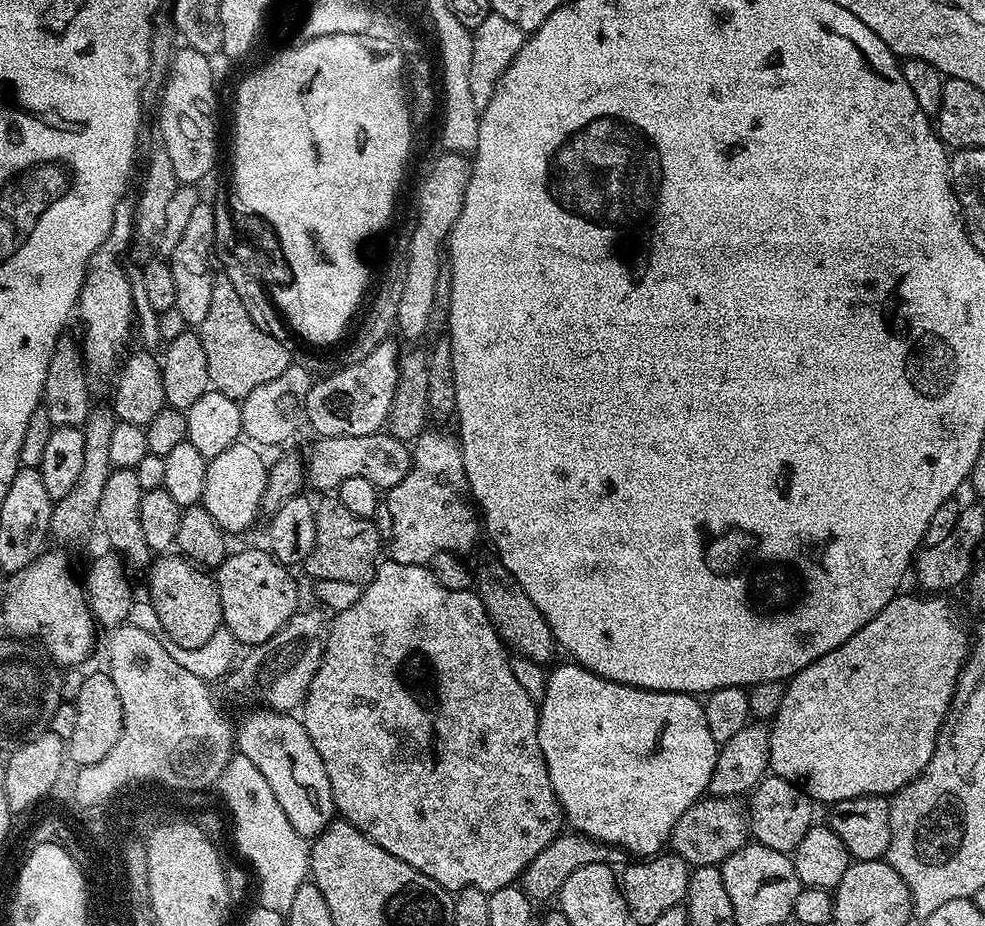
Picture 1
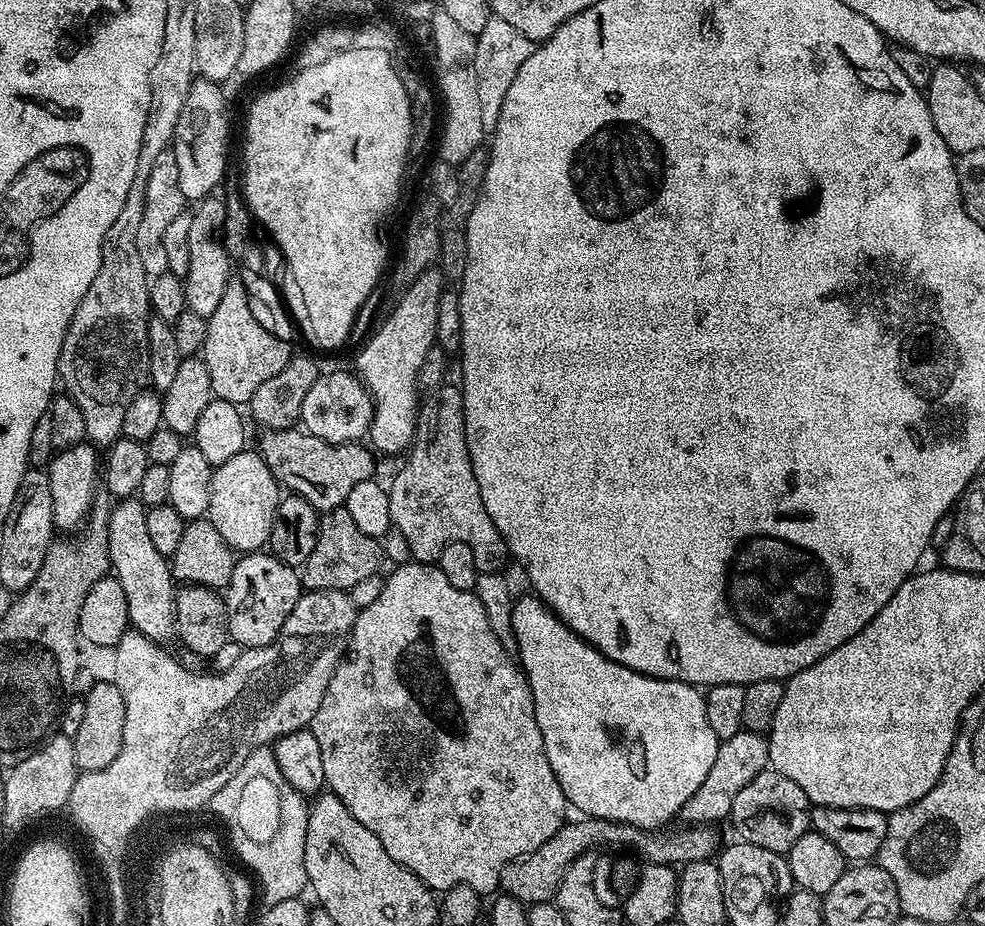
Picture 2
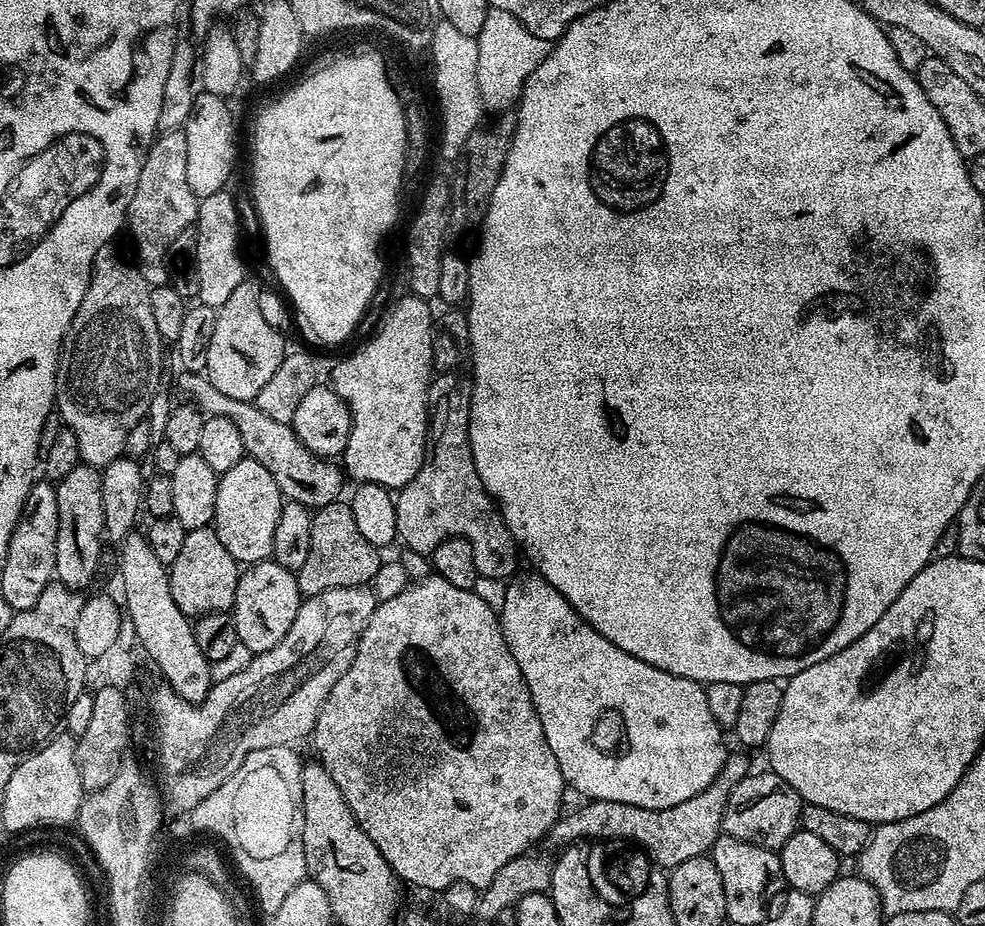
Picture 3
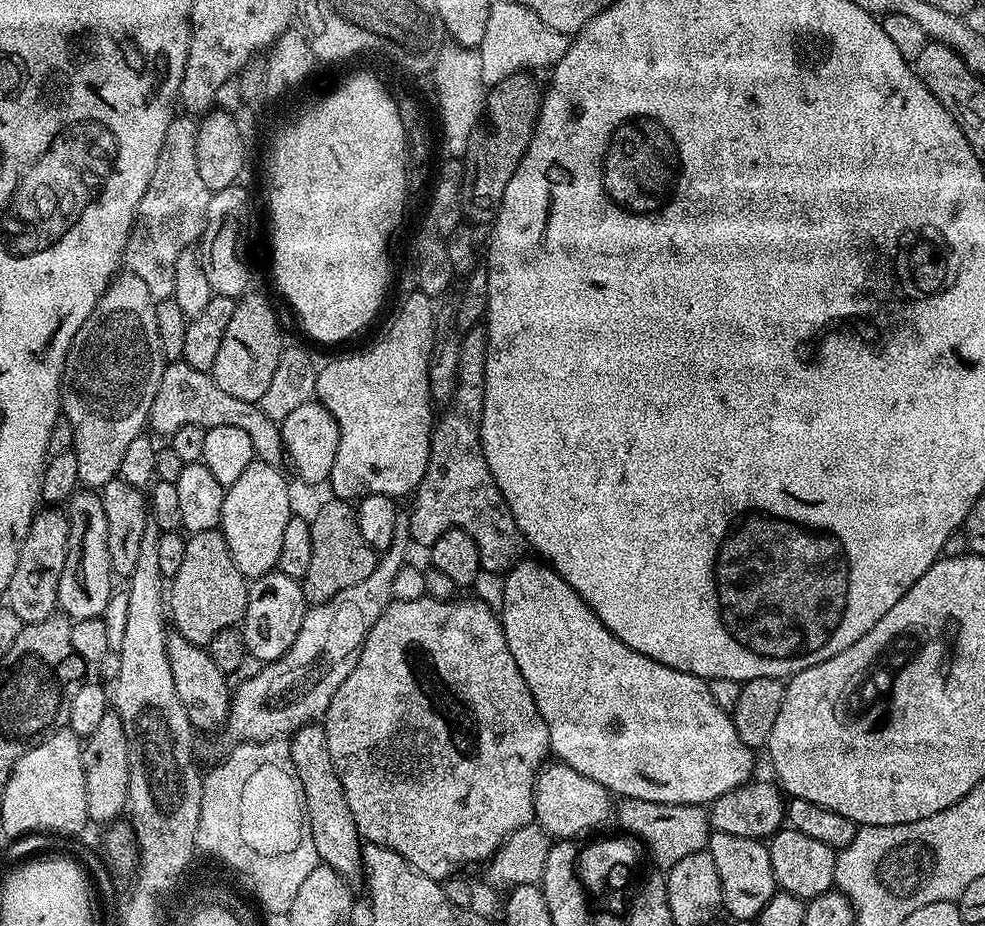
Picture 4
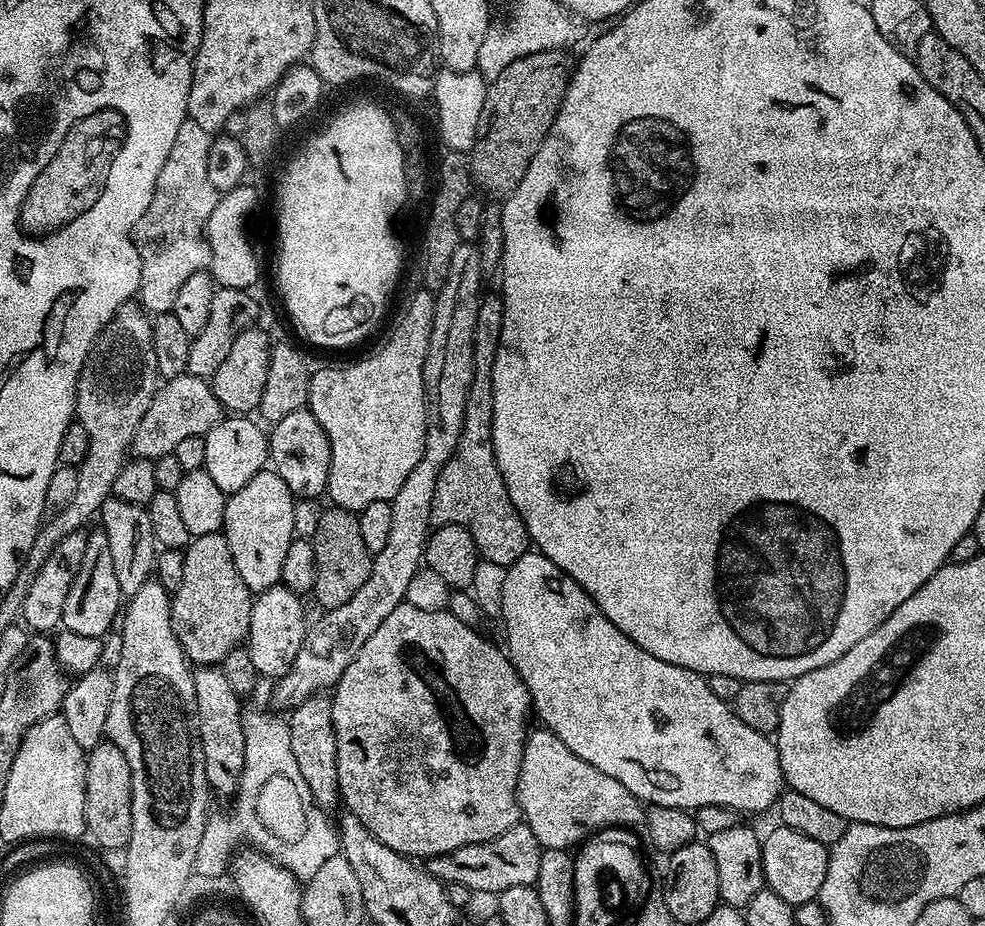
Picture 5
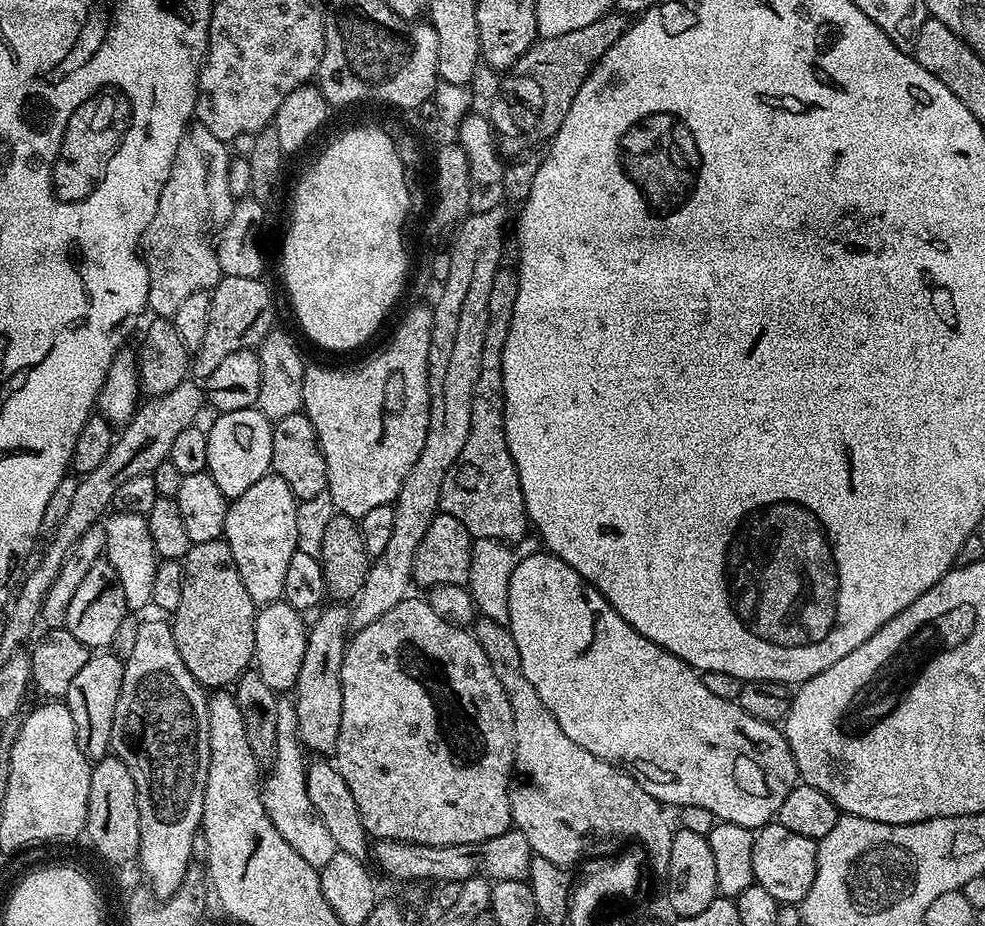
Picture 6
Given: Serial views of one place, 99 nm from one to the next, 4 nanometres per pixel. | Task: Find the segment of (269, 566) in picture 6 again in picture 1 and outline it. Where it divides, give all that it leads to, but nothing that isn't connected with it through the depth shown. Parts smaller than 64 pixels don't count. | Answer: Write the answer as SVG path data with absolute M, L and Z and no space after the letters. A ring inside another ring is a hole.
M251 442L231 444L222 454L209 460L206 466L206 486L203 505L205 510L218 522L225 534L244 532L262 512L264 491L268 484L269 465L260 457L261 449Z

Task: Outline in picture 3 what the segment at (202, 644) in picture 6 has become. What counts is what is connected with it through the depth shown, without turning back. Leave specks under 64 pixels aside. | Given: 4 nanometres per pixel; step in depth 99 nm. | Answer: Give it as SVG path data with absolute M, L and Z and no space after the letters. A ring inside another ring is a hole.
M215 527L190 528L182 541L182 550L178 558L168 568L170 594L174 594L174 603L178 610L189 618L199 618L212 613L227 613L232 607L242 568L222 546Z

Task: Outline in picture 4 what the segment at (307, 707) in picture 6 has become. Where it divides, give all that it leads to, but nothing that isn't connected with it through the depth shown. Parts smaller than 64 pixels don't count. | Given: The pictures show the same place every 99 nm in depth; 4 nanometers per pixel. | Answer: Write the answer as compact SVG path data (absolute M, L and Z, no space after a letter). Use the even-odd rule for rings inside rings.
M313 722L292 733L290 758L294 762L298 782L302 782L302 794L306 798L310 830L314 834L314 846L320 855L320 863L330 866L342 877L359 877L362 872L362 837L354 826L350 806L346 806L346 794L342 790L342 782L338 782L338 770L334 770L334 762L330 762L323 723Z

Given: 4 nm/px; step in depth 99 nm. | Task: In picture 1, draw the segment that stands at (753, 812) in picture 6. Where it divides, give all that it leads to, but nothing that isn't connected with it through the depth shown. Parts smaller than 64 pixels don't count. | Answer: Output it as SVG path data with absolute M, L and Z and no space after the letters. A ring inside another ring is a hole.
M575 662L567 663L560 664L553 672L547 673L548 684L544 688L544 699L538 704L540 718L538 742L542 746L542 754L548 767L552 789L560 803L560 811L564 813L565 821L581 836L589 836L604 844L623 848L628 854L637 852L635 855L640 858L659 853L669 843L678 818L682 818L682 814L686 814L686 810L690 810L690 806L708 792L710 774L714 774L718 745L710 734L710 726L706 726L704 705L695 695L687 692L655 692L645 688L635 688L629 684L619 684L614 680L602 678L591 672L589 668L583 668Z

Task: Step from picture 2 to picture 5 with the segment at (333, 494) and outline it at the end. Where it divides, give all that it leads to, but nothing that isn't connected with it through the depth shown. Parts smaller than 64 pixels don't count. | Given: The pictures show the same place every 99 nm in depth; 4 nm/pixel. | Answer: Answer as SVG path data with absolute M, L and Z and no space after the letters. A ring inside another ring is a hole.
M175 376L173 380L164 380L159 385L150 402L150 410L142 414L138 430L134 430L132 447L133 457L155 462L163 456L173 455L185 438L205 436L222 418L222 409L218 398L214 398L211 383L202 376Z

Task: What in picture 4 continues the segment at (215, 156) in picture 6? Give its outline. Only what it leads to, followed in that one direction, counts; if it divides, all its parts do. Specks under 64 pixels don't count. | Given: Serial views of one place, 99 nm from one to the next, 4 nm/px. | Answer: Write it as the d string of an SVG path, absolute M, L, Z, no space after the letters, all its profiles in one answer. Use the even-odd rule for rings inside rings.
M188 114L173 115L166 130L166 142L162 142L162 154L158 154L158 166L150 174L150 186L146 186L142 202L138 202L136 220L124 247L123 263L127 271L146 282L146 290L157 302L171 297L178 254L199 241L206 222L206 206L210 206L213 192L198 175L197 146L197 121Z

